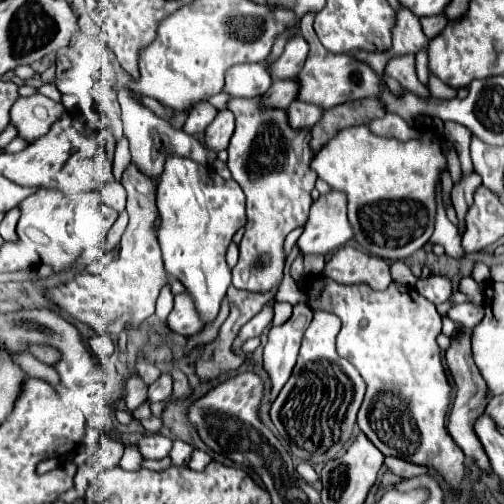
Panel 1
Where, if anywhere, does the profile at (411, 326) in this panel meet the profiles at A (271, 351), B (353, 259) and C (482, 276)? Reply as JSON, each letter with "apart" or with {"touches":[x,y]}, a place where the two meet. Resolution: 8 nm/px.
{"A":{"touches":[309,306]},"B":{"touches":[357,283]},"C":"apart"}

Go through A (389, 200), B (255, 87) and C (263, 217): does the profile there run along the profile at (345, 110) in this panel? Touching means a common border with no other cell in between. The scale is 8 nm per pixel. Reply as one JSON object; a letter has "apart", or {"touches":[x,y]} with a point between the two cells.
{"A":{"touches":[337,133]},"B":"apart","C":{"touches":[309,140]}}

